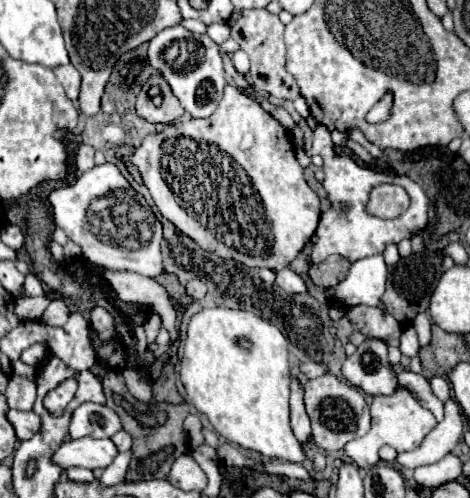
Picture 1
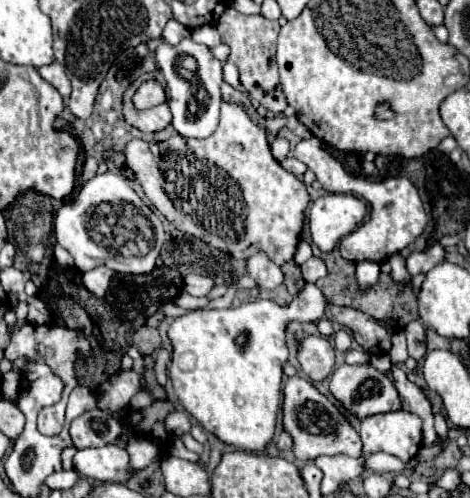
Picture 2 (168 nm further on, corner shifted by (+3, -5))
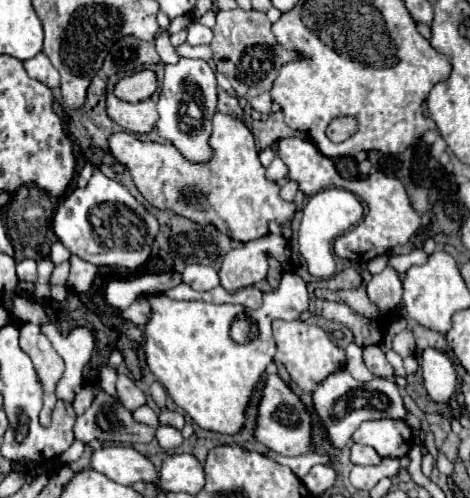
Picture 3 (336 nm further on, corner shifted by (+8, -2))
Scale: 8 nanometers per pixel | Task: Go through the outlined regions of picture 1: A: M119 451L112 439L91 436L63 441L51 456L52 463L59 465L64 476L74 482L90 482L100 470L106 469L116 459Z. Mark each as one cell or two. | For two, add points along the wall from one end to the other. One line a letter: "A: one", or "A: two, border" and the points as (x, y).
A: two, border (64, 472), (72, 466), (83, 467), (97, 472)

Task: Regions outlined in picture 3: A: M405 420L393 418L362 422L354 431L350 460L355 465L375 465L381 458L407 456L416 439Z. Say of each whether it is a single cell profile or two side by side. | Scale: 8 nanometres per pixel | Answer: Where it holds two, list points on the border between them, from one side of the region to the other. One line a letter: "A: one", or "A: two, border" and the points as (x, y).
A: two, border (354, 443), (358, 442), (370, 446), (381, 457)

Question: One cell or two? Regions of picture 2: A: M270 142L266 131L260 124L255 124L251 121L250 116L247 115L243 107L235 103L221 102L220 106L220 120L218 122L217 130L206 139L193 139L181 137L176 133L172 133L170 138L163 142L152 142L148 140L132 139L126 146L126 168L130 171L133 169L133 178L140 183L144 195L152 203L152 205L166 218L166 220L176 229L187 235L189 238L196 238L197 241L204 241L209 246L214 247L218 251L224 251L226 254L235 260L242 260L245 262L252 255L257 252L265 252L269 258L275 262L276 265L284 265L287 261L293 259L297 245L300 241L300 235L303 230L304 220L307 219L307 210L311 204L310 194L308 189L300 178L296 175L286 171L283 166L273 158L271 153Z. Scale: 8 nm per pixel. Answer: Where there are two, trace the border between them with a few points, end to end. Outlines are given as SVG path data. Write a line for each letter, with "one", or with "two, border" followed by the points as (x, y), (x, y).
A: one

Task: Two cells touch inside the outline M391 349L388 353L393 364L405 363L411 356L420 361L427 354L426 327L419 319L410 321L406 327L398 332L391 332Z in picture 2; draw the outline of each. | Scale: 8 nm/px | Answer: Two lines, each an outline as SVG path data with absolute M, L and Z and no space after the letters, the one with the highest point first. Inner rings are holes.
M415 319L415 321L410 321L402 331L405 332L405 337L407 337L408 355L411 356L412 359L420 361L428 352L426 327L422 325L419 319Z
M395 330L391 332L392 338L391 338L391 349L388 353L391 361L393 364L397 363L405 363L406 360L410 357L407 350L407 342L405 337L405 332L400 330L396 332Z

